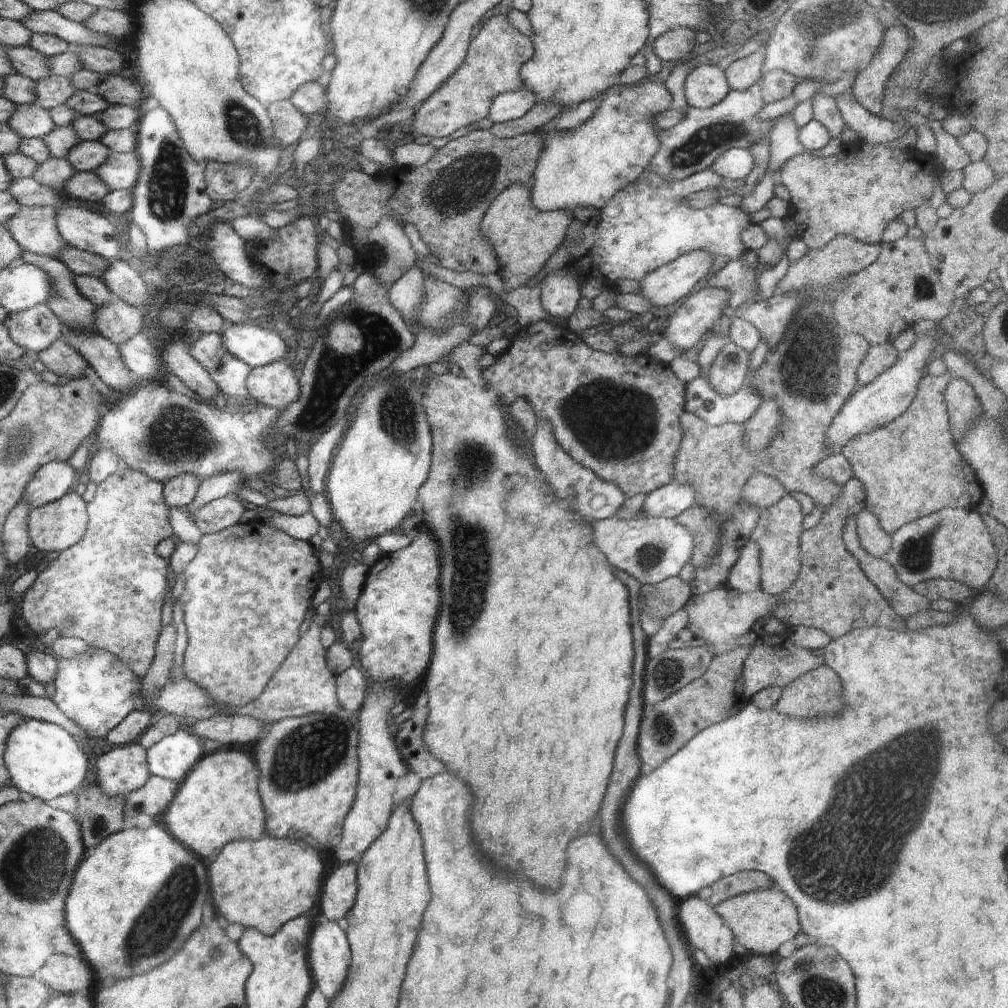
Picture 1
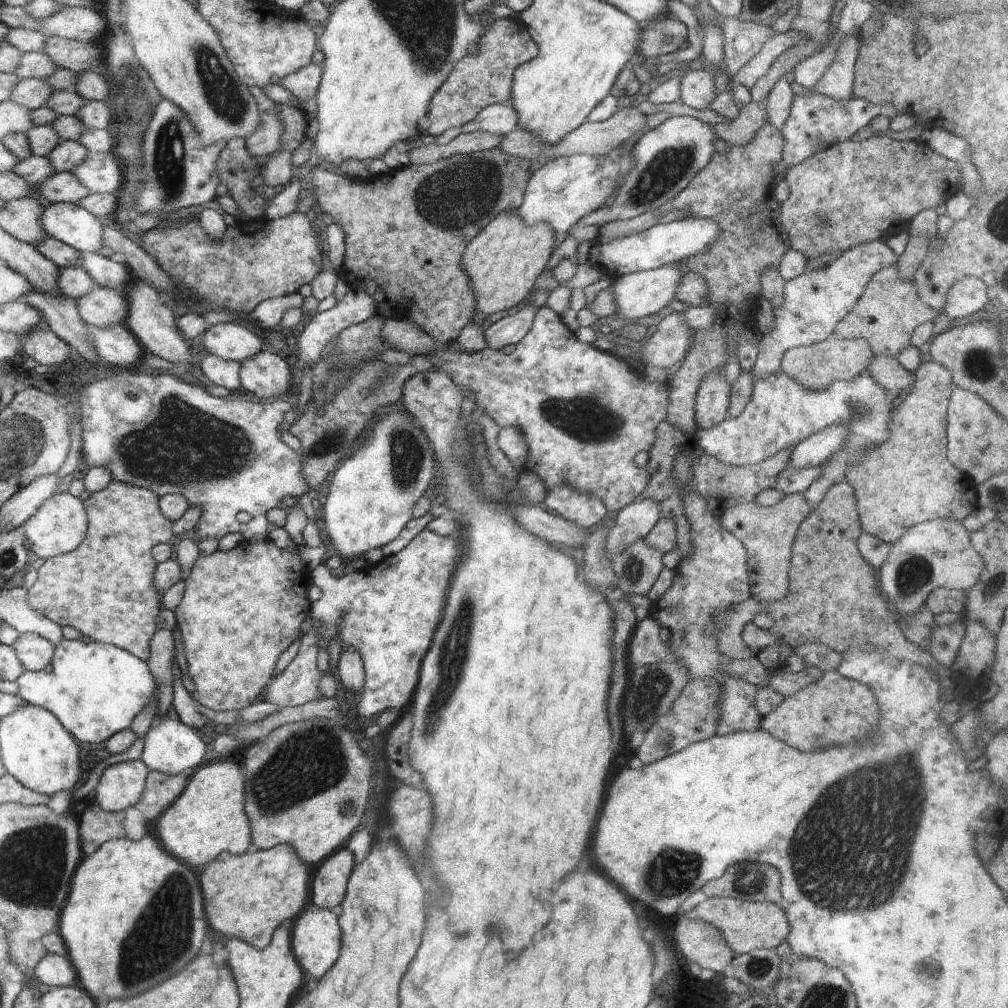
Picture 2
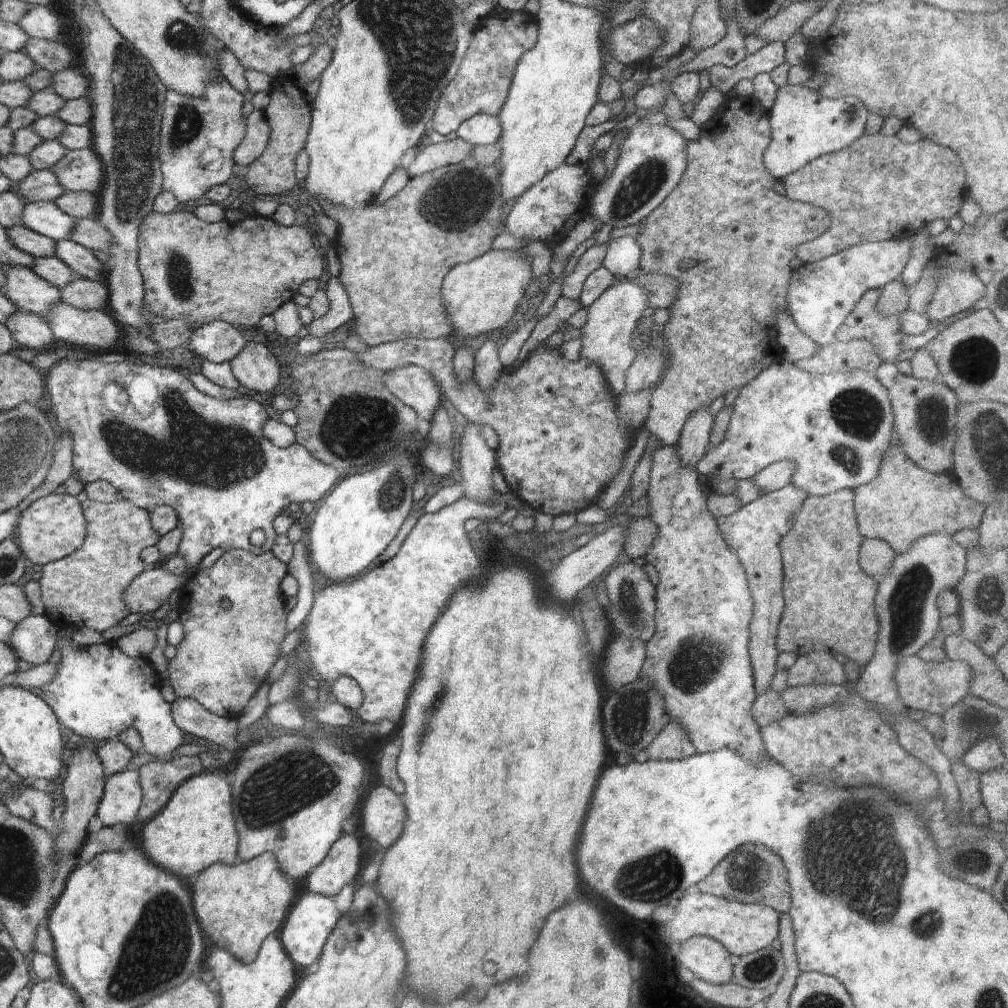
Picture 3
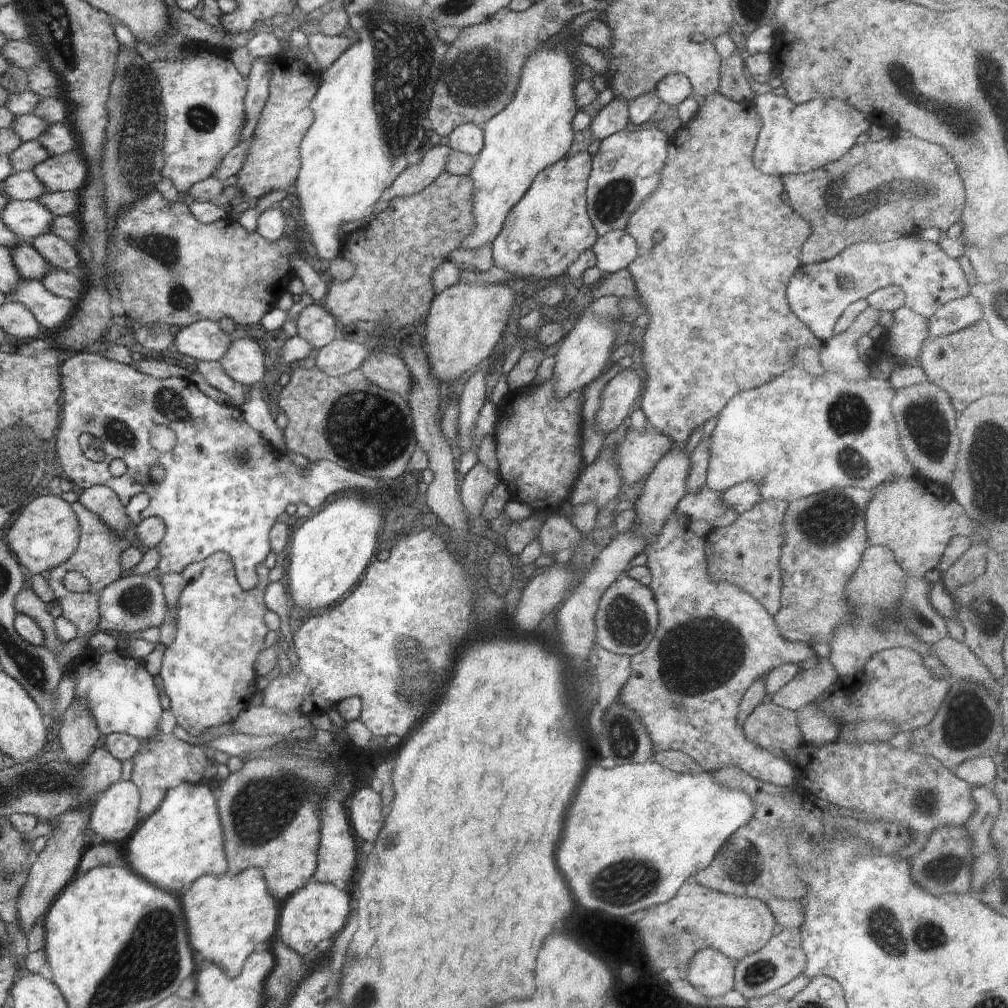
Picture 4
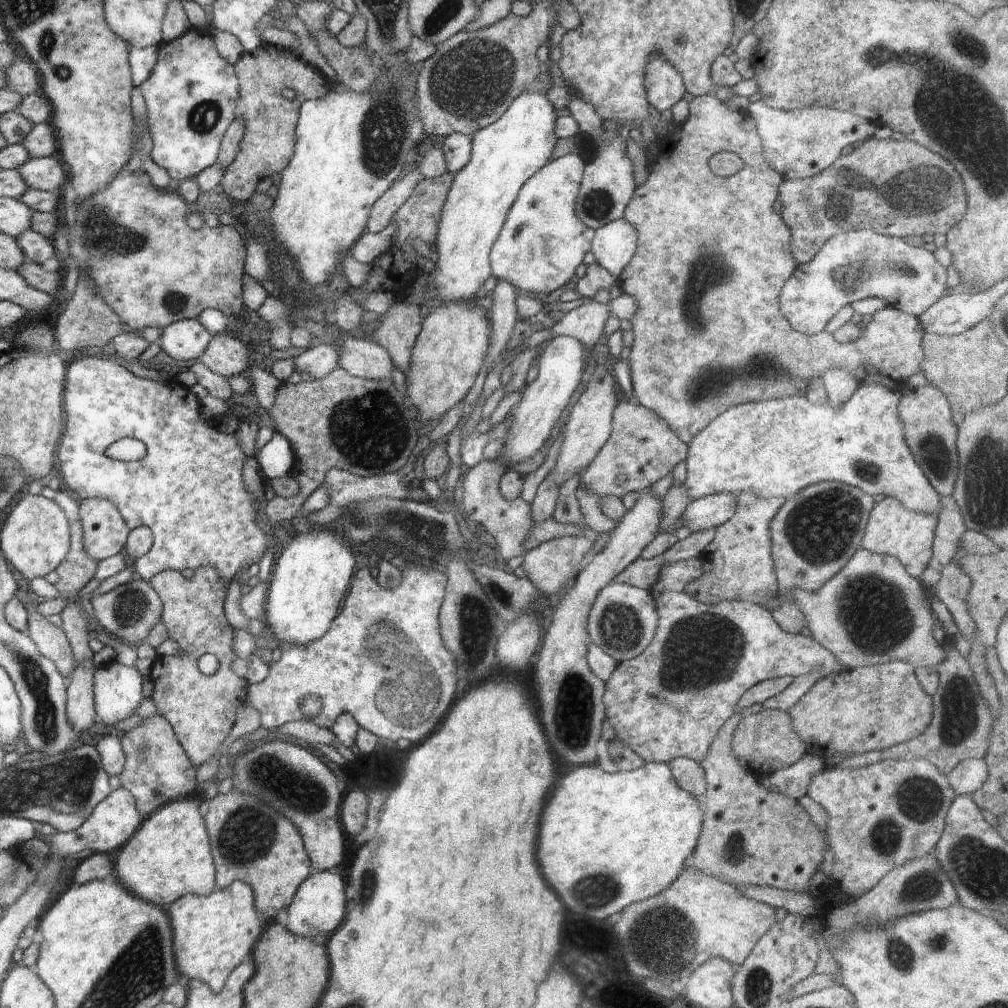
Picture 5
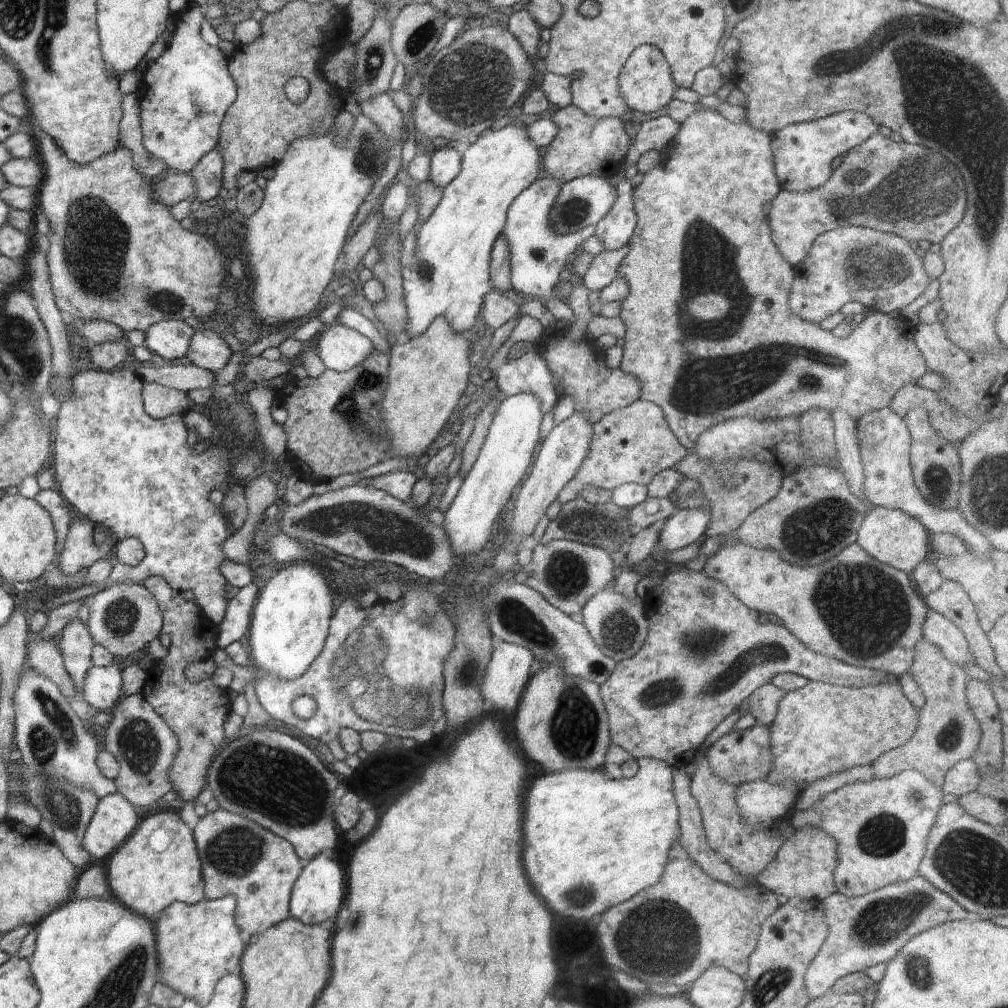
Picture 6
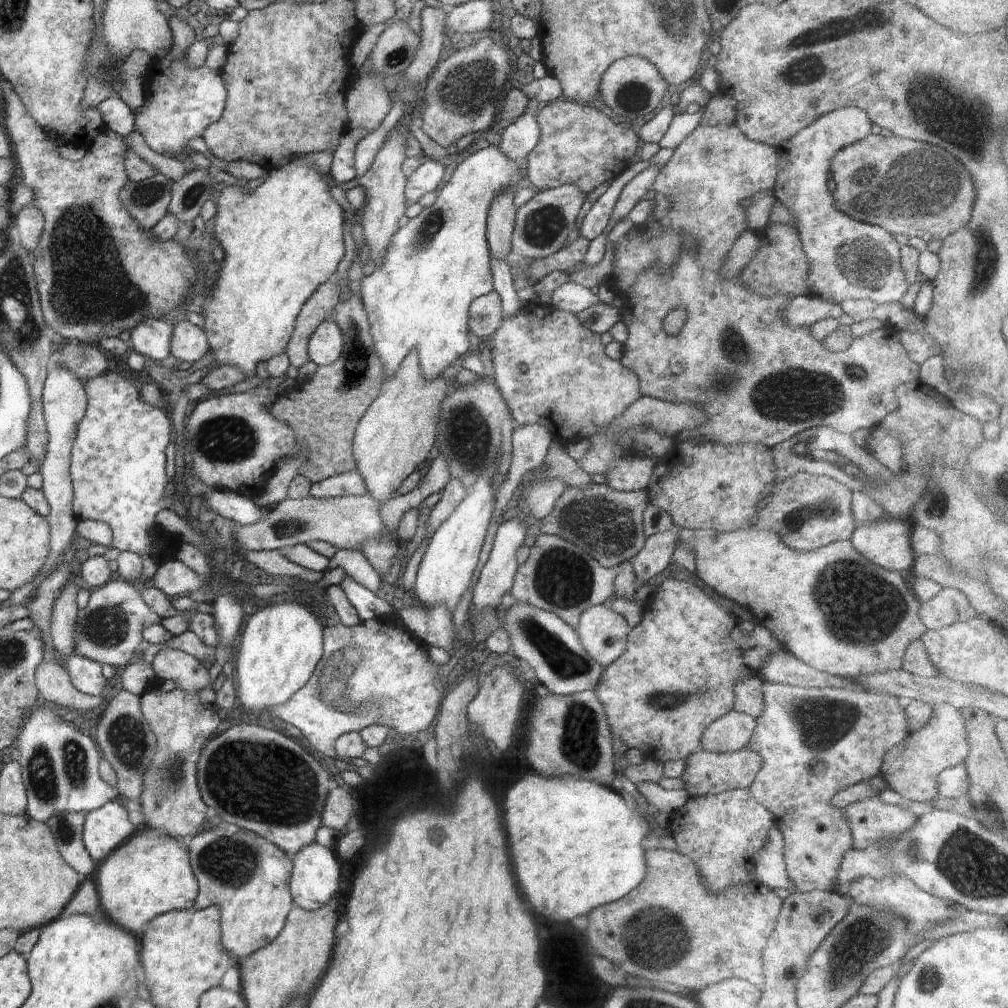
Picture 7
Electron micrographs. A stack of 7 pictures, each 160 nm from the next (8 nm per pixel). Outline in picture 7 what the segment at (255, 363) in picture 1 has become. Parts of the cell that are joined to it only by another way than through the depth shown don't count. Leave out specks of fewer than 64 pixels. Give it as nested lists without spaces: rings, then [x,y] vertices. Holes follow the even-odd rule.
[[[147,318],[130,331],[130,343],[135,352],[152,360],[162,360],[169,352],[173,326],[164,320]]]

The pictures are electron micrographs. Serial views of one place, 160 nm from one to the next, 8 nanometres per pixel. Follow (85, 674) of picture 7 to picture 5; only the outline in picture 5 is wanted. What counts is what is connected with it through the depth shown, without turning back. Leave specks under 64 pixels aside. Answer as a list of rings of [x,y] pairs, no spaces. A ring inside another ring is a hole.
[[[114,661],[93,672],[96,718],[114,724],[134,713],[142,702],[142,676],[134,667]]]

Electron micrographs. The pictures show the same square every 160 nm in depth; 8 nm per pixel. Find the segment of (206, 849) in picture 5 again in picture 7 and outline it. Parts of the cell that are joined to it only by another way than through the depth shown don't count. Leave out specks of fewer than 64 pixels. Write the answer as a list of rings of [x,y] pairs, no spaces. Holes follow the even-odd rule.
[[[140,828],[132,840],[123,843],[116,852],[98,863],[98,876],[94,876],[107,919],[134,935],[141,935],[146,924],[168,911],[194,908],[199,886],[192,872],[188,851],[178,840],[164,833],[157,833],[156,836],[146,836],[145,833],[147,829]]]

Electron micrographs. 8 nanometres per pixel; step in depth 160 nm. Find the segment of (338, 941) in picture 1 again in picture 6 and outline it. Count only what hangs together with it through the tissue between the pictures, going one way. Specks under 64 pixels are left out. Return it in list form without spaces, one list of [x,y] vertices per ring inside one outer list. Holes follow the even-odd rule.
[[[323,853],[309,860],[293,884],[289,913],[296,920],[307,925],[320,925],[327,918],[335,918],[342,906],[344,897],[344,878],[338,863],[328,859]]]

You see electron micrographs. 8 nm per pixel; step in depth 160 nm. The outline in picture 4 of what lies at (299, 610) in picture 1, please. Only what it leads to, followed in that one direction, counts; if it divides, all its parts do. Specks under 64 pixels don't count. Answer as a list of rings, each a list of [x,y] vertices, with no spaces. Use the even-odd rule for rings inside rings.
[[[216,551],[211,554],[207,559],[203,561],[204,569],[198,578],[188,581],[184,588],[181,590],[178,602],[177,602],[177,613],[175,614],[176,624],[175,624],[175,637],[173,643],[167,646],[162,658],[161,670],[158,675],[162,678],[162,684],[164,685],[164,692],[168,696],[170,701],[169,710],[174,714],[177,720],[177,724],[182,726],[184,730],[190,734],[190,736],[199,736],[199,734],[204,733],[209,728],[214,728],[215,726],[220,726],[221,724],[226,724],[226,722],[234,722],[239,713],[244,709],[247,709],[252,705],[252,698],[258,694],[256,691],[256,676],[254,670],[254,660],[256,656],[262,650],[264,650],[263,642],[268,632],[266,623],[264,622],[265,612],[268,610],[266,608],[263,596],[264,589],[266,585],[272,581],[268,577],[268,568],[264,564],[260,564],[258,568],[258,576],[256,586],[250,591],[244,591],[243,588],[238,584],[235,568],[233,567],[233,562],[229,554],[222,551]]]

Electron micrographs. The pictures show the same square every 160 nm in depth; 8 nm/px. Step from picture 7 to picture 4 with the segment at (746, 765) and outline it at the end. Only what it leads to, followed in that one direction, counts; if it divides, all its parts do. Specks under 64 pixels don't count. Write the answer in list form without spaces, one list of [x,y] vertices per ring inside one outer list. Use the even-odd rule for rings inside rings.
[[[772,702],[759,704],[743,724],[746,740],[788,762],[804,744],[797,714]]]

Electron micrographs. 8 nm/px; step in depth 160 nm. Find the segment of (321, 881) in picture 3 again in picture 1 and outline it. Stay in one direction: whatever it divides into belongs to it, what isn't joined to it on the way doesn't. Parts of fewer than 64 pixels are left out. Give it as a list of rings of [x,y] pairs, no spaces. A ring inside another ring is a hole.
[[[352,861],[341,863],[322,880],[320,908],[324,919],[337,922],[352,908],[358,892],[357,867]]]

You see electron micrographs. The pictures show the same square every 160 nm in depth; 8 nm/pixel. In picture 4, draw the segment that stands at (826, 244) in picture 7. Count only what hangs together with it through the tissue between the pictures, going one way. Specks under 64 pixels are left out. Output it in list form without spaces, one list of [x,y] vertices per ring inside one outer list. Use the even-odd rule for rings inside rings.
[[[775,90],[758,95],[753,101],[762,121],[753,150],[754,166],[764,174],[777,177],[807,173],[837,161],[856,144],[856,138],[872,126],[862,112],[838,99],[812,99],[796,104],[781,90]],[[901,236],[888,242],[860,241],[848,245],[830,260],[809,265],[801,264],[788,281],[786,296],[792,312],[814,333],[819,341],[826,344],[834,335],[834,325],[847,306],[858,299],[866,299],[875,290],[892,285],[896,285],[904,291],[904,306],[927,319],[944,303],[962,298],[969,293],[966,275],[957,259],[948,256],[937,243],[918,237]]]

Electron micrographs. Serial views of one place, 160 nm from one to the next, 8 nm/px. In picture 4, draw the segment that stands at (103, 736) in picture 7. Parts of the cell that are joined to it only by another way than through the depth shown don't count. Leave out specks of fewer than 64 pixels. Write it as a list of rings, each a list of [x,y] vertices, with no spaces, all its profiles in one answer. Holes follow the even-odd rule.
[[[158,733],[151,739],[141,742],[141,747],[133,756],[131,780],[139,790],[138,822],[144,822],[154,814],[166,792],[180,783],[198,784],[206,781],[206,755],[202,746],[182,741],[174,733]]]

